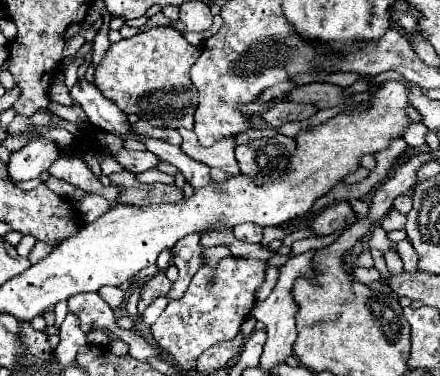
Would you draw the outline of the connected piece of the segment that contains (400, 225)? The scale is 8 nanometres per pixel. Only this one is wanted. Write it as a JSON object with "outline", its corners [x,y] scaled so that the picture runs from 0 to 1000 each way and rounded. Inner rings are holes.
{"outline":[[[895,556],[886,559],[870,582],[866,601],[877,617],[918,609],[923,574]],[[905,582],[905,588],[900,588]]]}

